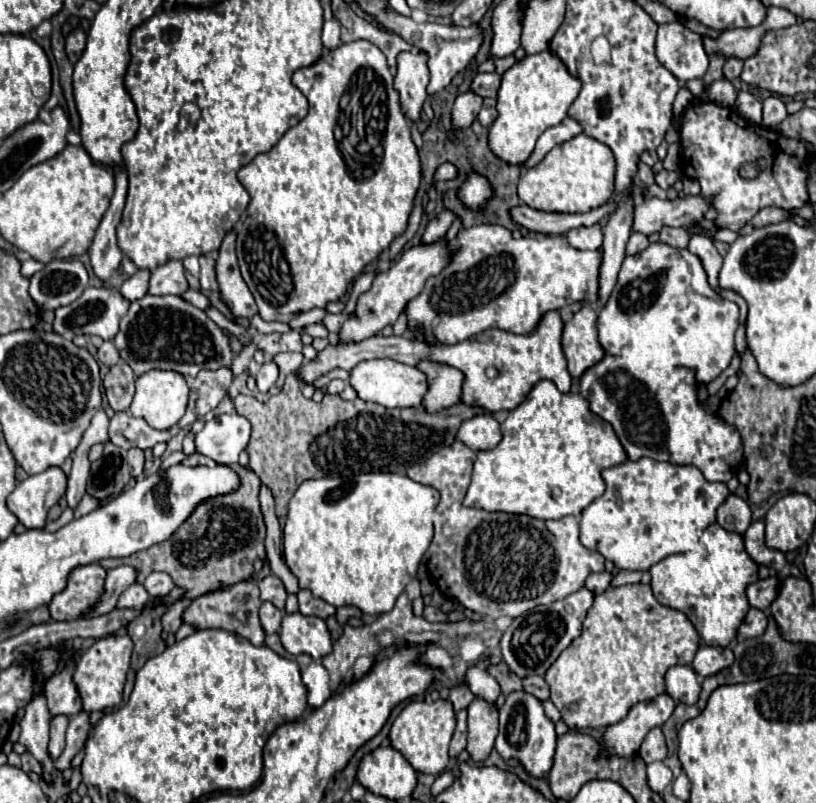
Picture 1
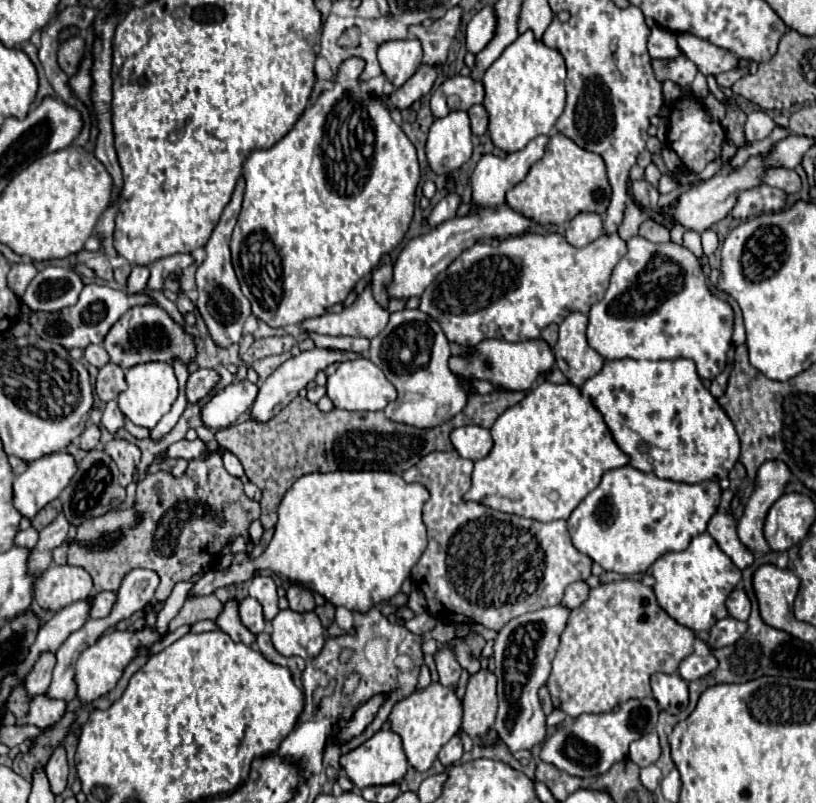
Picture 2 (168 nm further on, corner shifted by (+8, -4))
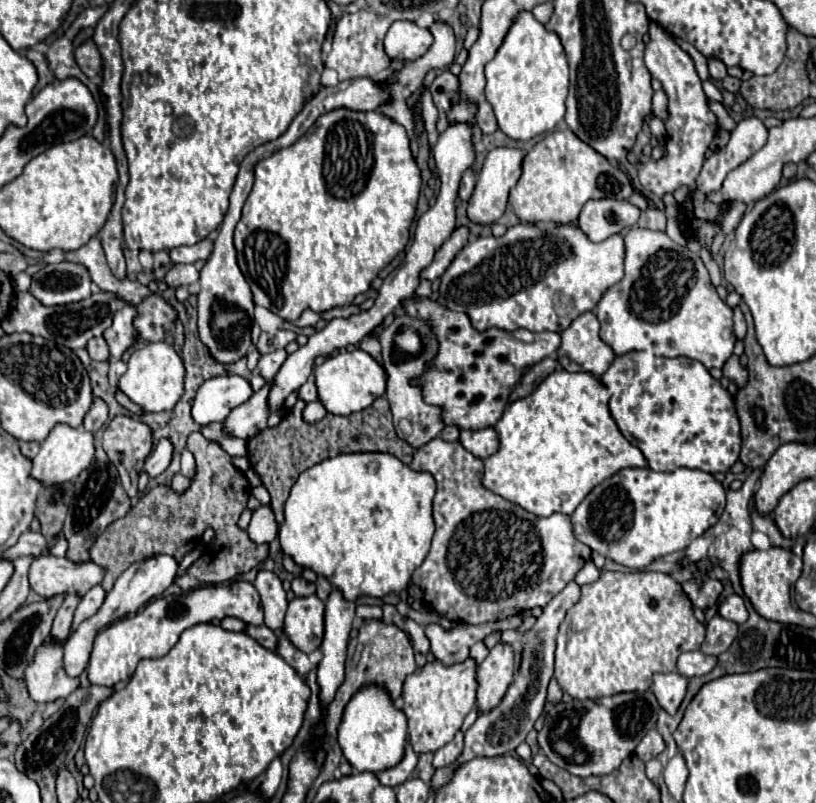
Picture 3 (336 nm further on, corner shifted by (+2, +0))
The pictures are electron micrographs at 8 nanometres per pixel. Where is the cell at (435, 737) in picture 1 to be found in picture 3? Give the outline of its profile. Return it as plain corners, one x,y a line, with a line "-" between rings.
467,657
461,663
445,665
441,661
425,663
425,667
417,669
405,679
403,699
405,699
405,715
409,721
409,739
415,753
437,751
447,745
455,733
461,729
465,715
473,709
477,699
477,663

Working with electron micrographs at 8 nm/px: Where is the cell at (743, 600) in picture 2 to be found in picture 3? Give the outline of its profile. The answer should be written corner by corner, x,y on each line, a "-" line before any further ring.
729,595
725,601
721,601
717,613
723,619
733,621
733,623
745,623
747,621
747,609
745,609
745,603
739,595

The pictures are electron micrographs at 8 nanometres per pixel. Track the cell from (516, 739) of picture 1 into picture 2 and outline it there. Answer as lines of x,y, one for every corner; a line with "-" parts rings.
553,605
553,607
543,607
531,613
525,613
521,617
511,619
507,625
501,627
501,631
495,637
493,645
493,661
495,661
495,677
497,677
497,697
499,697
499,711
497,711
497,721
493,729
497,731
497,737
503,745
509,747
509,751
517,749
533,749
535,745
541,745
547,737
547,725
545,725
545,713
541,711
541,703
537,699
537,691
541,685
545,685
549,673
551,673
551,661
553,655
559,647
559,637
567,627
569,619
569,609
565,605

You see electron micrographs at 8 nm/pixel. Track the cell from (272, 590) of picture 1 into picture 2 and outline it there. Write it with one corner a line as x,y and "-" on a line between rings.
255,575
251,585
249,585
249,595
255,597
261,603
267,621
271,621
279,613
279,607
277,607
277,587
275,587
271,577

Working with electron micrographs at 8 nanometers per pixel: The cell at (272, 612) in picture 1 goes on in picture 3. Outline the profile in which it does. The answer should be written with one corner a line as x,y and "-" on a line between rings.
233,581
227,585
199,587
179,595
165,595
161,599
153,599
135,615
115,621
95,637
91,659
87,665
89,681
93,685
105,685
105,687
123,683
131,677
131,673
135,671
141,659
165,657
185,629
197,623
209,623
213,619
221,621
223,617
237,617
247,625
263,623
259,593
249,581

